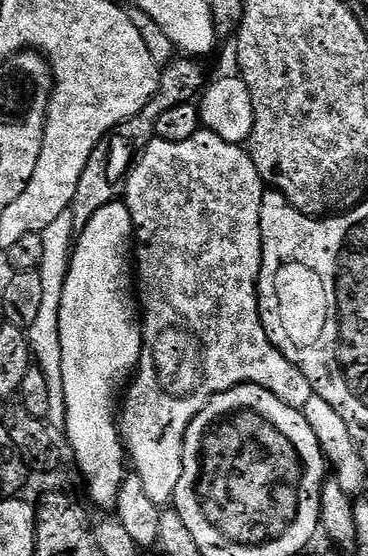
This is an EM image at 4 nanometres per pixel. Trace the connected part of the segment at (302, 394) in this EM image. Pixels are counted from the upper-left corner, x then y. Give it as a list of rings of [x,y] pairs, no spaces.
[[[198,134],[182,144],[163,142],[156,138],[150,139],[149,149],[140,153],[139,159],[134,163],[124,185],[123,203],[128,206],[133,223],[133,238],[135,241],[135,284],[139,289],[139,312],[143,317],[141,329],[141,362],[128,385],[123,396],[123,407],[119,412],[119,431],[121,442],[125,445],[131,468],[135,471],[136,479],[143,482],[143,491],[151,502],[158,506],[170,503],[175,494],[175,486],[179,486],[179,474],[183,474],[183,448],[185,435],[191,422],[205,409],[211,401],[224,392],[233,388],[240,388],[253,384],[256,388],[267,390],[291,408],[305,409],[307,402],[313,395],[311,385],[300,368],[293,364],[279,349],[267,338],[261,321],[261,311],[257,301],[257,283],[261,273],[261,199],[265,196],[267,188],[261,179],[259,170],[255,170],[255,162],[250,158],[248,151],[242,145],[228,144],[221,138],[212,134]]]

